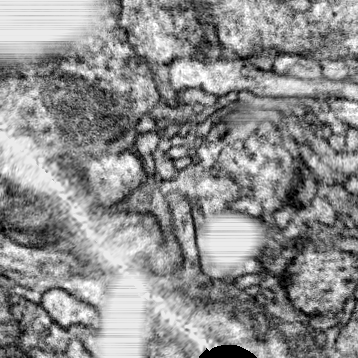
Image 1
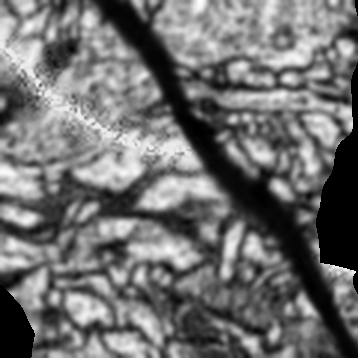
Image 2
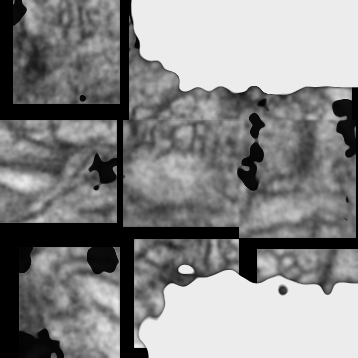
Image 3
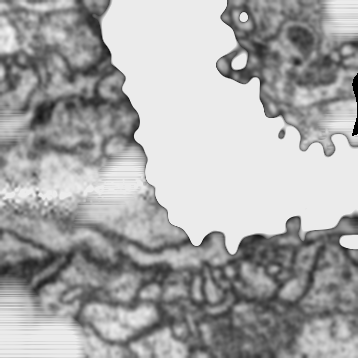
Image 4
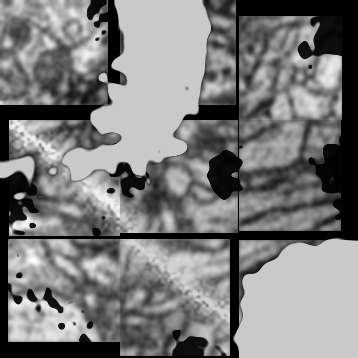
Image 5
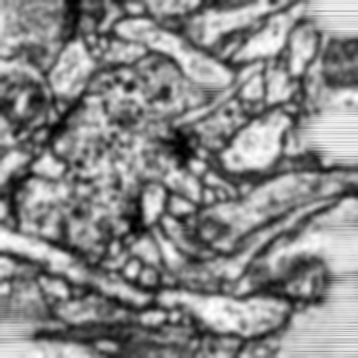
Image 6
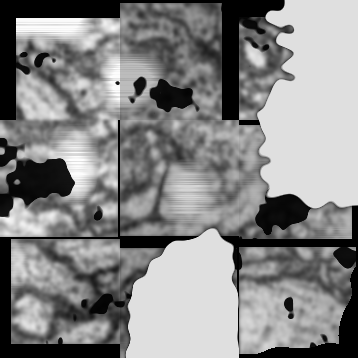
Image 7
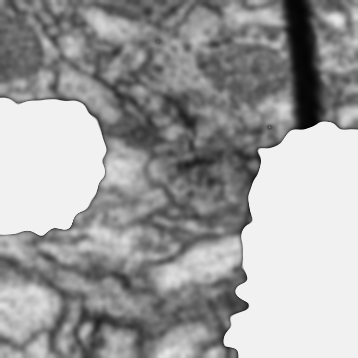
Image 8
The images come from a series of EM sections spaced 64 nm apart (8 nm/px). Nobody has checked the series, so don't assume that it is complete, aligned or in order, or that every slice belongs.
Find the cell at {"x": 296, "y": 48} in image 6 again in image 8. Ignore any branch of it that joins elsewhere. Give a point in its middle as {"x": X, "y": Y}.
{"x": 74, "y": 45}

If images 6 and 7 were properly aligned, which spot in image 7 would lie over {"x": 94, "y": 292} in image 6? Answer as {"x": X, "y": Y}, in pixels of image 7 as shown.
{"x": 226, "y": 229}

